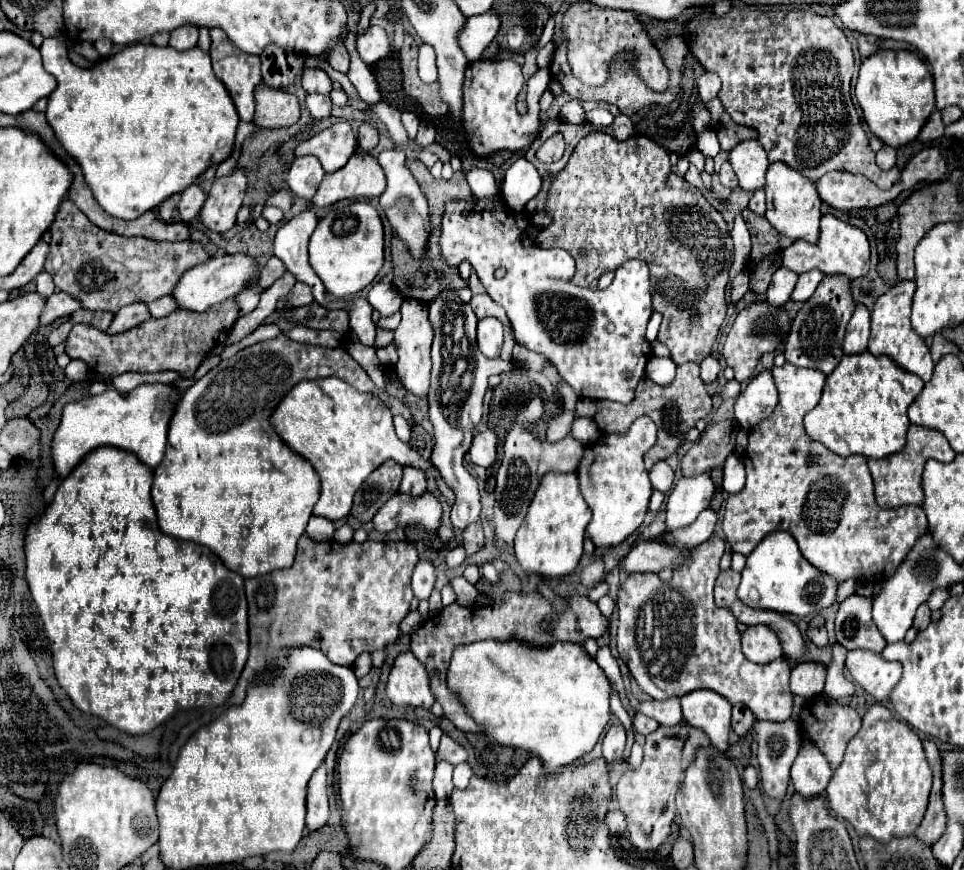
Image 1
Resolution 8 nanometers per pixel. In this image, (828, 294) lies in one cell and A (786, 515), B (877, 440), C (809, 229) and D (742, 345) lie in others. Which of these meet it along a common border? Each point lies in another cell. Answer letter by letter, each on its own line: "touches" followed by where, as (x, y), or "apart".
A: touches (807, 367)
B: touches (836, 367)
C: apart
D: touches (789, 332)

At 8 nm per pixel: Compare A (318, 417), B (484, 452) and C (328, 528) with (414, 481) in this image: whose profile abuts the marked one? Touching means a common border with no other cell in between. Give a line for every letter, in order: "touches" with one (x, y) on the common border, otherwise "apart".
A: touches (416, 468)
B: apart
C: apart

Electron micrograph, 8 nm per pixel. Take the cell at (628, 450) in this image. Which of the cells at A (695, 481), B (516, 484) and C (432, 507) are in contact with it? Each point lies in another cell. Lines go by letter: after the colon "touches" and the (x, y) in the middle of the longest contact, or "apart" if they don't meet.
A: apart
B: touches (581, 458)
C: apart

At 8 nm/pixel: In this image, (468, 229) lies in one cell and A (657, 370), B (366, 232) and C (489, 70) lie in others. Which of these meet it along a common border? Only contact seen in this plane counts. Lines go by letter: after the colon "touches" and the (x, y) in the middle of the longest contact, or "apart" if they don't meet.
A: touches (646, 365)
B: apart
C: touches (479, 157)

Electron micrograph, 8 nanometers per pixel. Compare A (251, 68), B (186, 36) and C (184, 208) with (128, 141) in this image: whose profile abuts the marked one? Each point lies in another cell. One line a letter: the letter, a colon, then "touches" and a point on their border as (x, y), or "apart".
A: touches (224, 85)
B: touches (181, 50)
C: touches (187, 188)

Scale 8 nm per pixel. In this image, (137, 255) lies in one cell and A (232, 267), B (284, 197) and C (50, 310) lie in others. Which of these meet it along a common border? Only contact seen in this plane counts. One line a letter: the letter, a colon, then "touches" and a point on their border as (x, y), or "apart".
A: touches (184, 271)
B: apart
C: touches (72, 297)

